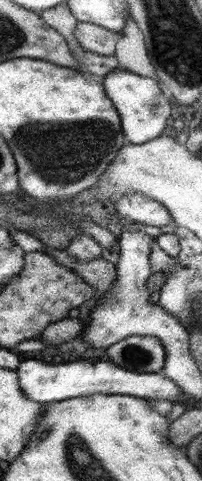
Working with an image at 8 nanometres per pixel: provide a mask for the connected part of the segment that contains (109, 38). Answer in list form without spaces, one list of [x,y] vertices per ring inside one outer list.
[[[78,22],[74,34],[80,46],[87,52],[110,57],[115,56],[117,42],[123,35],[88,22]]]

